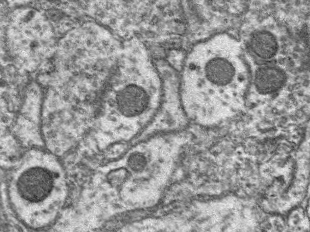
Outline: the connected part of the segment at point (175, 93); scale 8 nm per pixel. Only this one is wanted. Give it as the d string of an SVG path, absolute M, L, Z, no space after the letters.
M154 59L154 66L162 81L161 105L152 120L130 140L130 147L153 135L186 129L191 121L180 99L180 73L166 59Z

